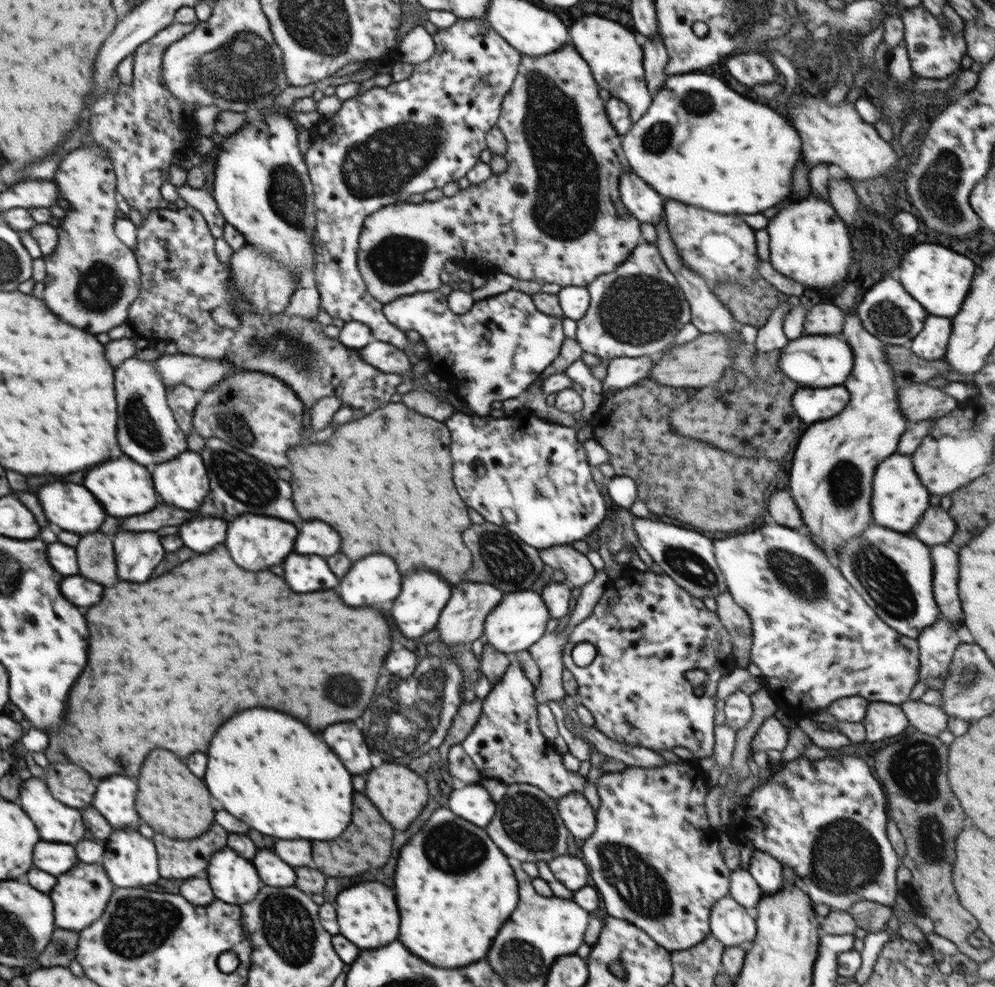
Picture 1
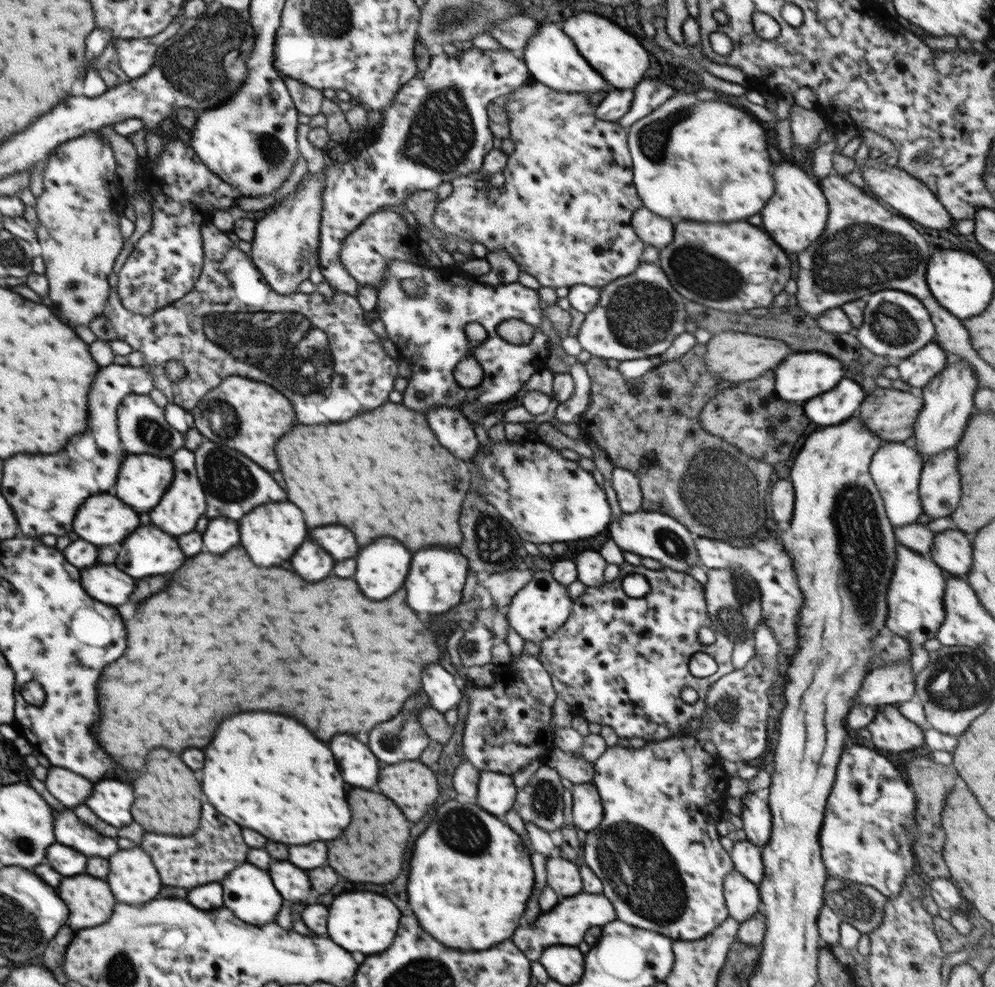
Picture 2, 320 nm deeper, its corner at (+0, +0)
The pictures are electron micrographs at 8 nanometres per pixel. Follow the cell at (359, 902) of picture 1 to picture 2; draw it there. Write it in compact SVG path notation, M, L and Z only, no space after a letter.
M374 892L340 894L332 900L328 910L328 936L349 953L368 955L384 952L392 944L400 924L400 910L394 906L394 902Z

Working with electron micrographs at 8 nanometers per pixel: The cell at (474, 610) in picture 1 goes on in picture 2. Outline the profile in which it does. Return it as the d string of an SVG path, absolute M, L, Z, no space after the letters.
M512 569L494 573L480 584L490 592L493 604L501 608L512 602L516 593L532 580L532 574L530 569Z

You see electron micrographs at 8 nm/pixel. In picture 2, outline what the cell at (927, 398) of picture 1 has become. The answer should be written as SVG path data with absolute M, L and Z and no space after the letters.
M876 388L860 406L860 420L888 442L903 443L913 436L923 398L908 391Z

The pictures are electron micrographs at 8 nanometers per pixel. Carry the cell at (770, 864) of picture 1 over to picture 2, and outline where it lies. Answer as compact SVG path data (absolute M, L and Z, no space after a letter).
M753 792L744 794L741 801L741 819L747 839L764 851L771 835L772 815L769 804Z

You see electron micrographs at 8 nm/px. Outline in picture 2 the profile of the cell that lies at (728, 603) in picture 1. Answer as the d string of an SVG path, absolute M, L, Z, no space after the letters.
M736 567L707 569L706 572L708 581L704 586L705 599L714 629L722 632L734 644L753 639L756 626L763 620L758 583L744 569Z

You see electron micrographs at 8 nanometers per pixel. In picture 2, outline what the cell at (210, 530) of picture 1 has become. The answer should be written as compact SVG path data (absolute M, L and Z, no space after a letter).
M214 518L214 520L210 520L202 538L204 538L204 550L202 552L224 554L240 542L238 524L230 518Z

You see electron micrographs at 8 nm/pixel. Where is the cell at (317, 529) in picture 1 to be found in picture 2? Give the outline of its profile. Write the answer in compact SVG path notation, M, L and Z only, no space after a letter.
M322 526L312 530L312 538L320 542L328 554L332 554L336 560L354 558L358 554L358 544L354 534L344 526Z

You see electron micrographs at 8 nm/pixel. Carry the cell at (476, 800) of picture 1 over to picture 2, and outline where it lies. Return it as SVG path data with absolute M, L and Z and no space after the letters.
M482 771L479 774L478 806L500 816L513 808L517 795L513 778L502 773Z

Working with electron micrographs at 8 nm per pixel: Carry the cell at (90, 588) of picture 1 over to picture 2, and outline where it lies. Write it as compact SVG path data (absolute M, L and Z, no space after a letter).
M98 564L92 568L82 570L82 586L93 599L98 599L104 604L120 606L128 602L130 594L134 592L134 580L118 570L116 566Z

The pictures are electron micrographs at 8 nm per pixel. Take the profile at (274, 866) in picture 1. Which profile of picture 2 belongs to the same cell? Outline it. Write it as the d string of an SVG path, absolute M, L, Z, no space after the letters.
M274 862L268 872L272 876L276 890L280 892L280 896L284 900L306 902L310 898L312 886L310 886L308 874L304 870L296 868L290 862Z

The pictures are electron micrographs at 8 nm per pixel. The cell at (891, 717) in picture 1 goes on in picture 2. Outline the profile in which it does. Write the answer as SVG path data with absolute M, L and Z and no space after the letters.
M892 705L878 708L867 729L871 734L870 742L876 744L876 750L882 748L882 753L906 752L925 744L923 728L902 716L898 708Z

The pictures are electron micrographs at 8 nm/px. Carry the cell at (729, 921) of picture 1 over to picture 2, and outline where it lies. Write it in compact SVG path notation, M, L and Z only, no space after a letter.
M733 868L723 882L724 898L728 907L728 916L739 924L759 911L761 896L759 888L742 873Z

